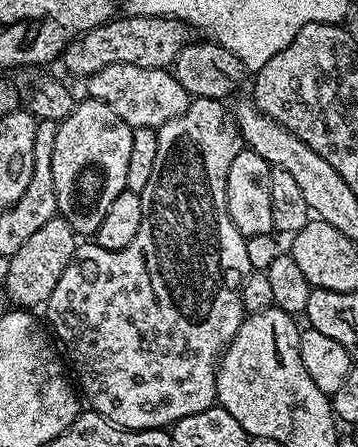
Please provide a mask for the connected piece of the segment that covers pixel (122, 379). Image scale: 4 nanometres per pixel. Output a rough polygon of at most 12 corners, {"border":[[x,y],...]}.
{"border":[[239,128],[157,130],[129,247],[76,244],[45,306],[123,429],[212,408],[245,316]]}

